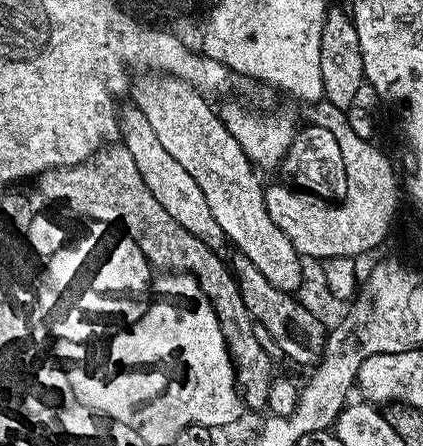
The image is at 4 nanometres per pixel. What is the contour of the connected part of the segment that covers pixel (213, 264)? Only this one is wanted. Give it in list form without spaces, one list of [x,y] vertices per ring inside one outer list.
[[[105,143],[89,160],[75,164],[72,168],[54,168],[44,172],[35,177],[34,184],[40,187],[46,199],[68,204],[70,211],[85,216],[88,222],[107,224],[130,237],[153,269],[160,271],[161,268],[164,274],[187,274],[194,277],[224,329],[224,340],[228,343],[228,354],[236,369],[236,382],[243,407],[265,407],[274,379],[272,360],[267,350],[260,345],[261,337],[242,302],[240,288],[236,285],[229,265],[220,261],[221,253],[212,252],[206,242],[194,238],[190,230],[166,214],[158,198],[154,198],[146,182],[142,182],[142,174],[138,174],[138,166],[134,166],[134,158],[130,158],[130,150],[126,150],[123,143]]]

